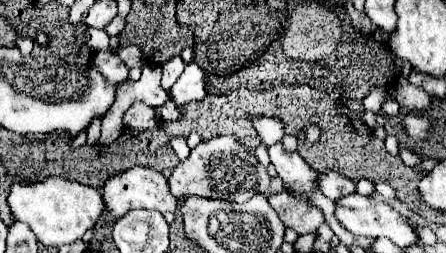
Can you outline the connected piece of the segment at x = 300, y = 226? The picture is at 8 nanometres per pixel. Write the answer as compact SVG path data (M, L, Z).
M286 190L280 194L270 194L270 204L278 212L284 226L296 230L298 234L316 232L324 222L324 214L312 206L310 202L300 202L300 198L292 198Z

